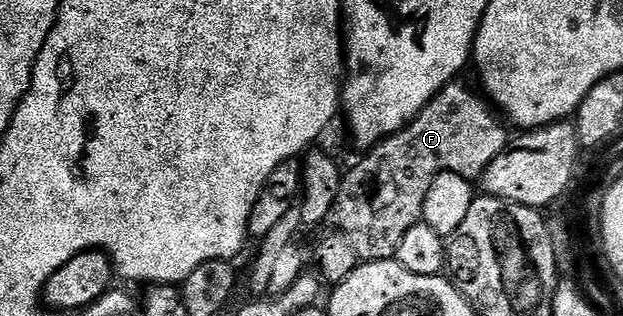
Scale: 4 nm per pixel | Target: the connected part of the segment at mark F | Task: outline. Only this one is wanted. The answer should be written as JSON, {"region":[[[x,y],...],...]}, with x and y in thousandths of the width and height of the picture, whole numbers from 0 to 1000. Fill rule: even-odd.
{"region":[[[737,250],[722,256],[648,408],[637,415],[629,434],[621,434],[616,446],[608,449],[594,481],[583,491],[583,500],[563,538],[559,532],[552,544],[547,604],[541,604],[541,642],[535,642],[535,668],[531,671],[528,699],[530,709],[538,709],[533,715],[543,734],[557,747],[560,769],[567,782],[567,794],[573,794],[578,829],[626,826],[632,816],[637,782],[644,782],[644,756],[650,756],[650,731],[657,731],[657,718],[674,709],[681,696],[689,592],[701,554],[708,554],[709,547],[732,547],[751,566],[774,563],[777,541],[782,538],[782,513],[798,503],[798,491],[804,491],[804,478],[814,468],[817,430],[814,434],[815,399],[811,392],[809,373],[790,342],[780,304],[770,301],[767,291],[762,297],[759,285],[748,282],[740,259],[742,253]]]}

